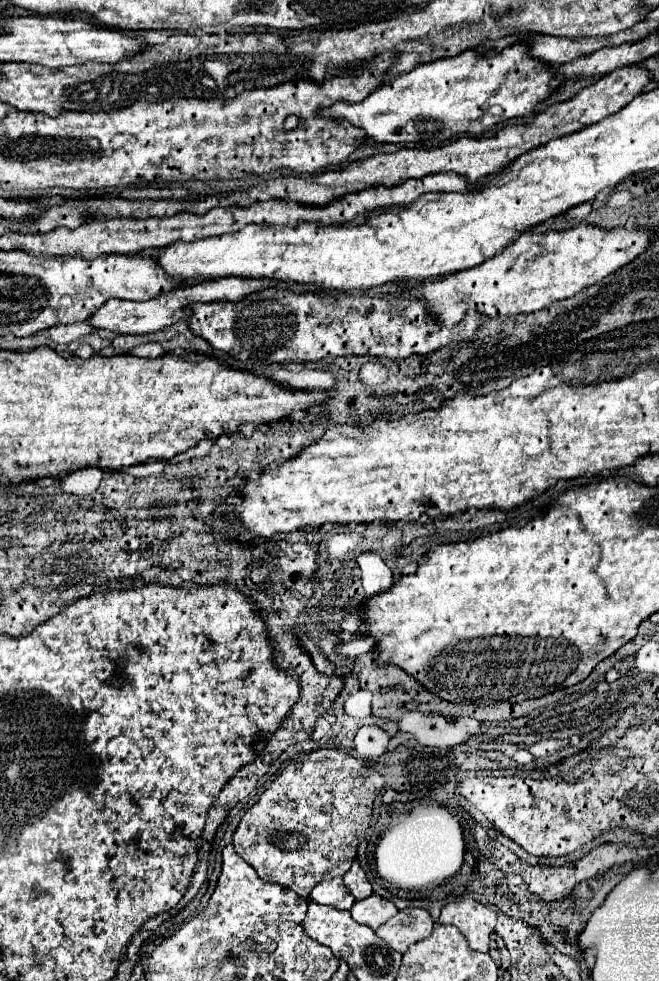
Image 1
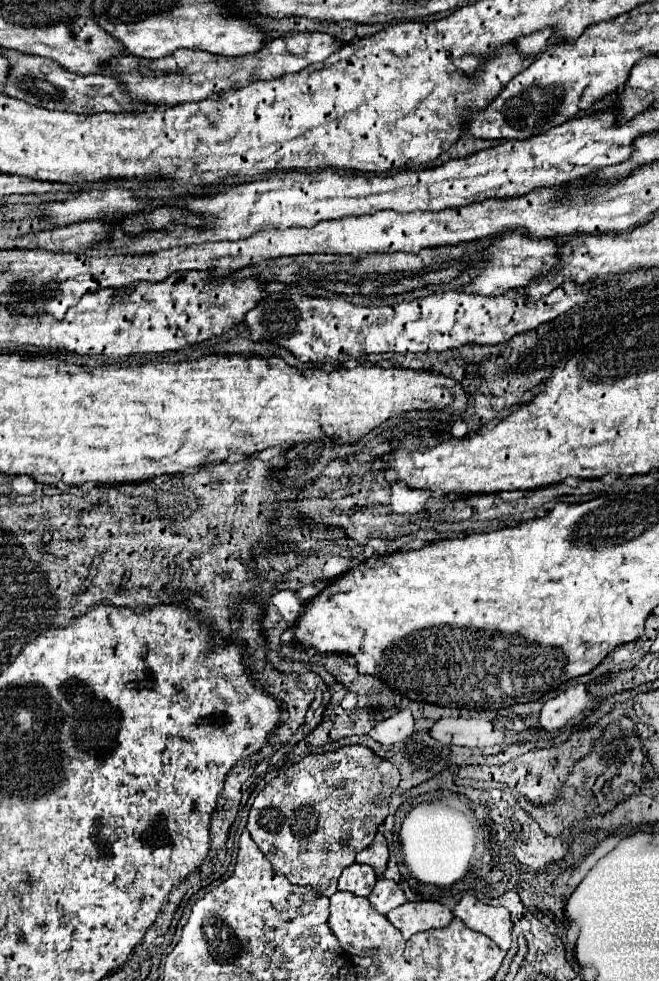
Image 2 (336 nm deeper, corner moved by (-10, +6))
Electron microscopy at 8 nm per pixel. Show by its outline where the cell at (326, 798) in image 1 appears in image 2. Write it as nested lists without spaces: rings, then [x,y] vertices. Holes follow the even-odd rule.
[[[344,746],[334,752],[308,754],[300,762],[292,764],[286,772],[270,780],[264,790],[260,790],[250,808],[246,828],[278,874],[284,874],[292,884],[312,886],[318,894],[332,896],[338,890],[336,882],[342,870],[354,864],[360,850],[370,846],[378,826],[388,816],[388,800],[398,788],[398,782],[398,768],[392,762],[376,756],[366,746]]]

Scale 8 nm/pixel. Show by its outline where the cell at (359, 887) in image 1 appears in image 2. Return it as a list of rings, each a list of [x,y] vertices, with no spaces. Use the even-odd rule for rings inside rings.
[[[378,832],[376,838],[374,838],[374,842],[372,842],[368,848],[364,848],[362,852],[356,854],[356,862],[358,862],[358,864],[368,864],[368,866],[372,866],[374,872],[376,872],[378,876],[382,876],[384,870],[386,870],[386,864],[388,864],[388,856],[390,856],[390,852],[388,852],[386,838]]]

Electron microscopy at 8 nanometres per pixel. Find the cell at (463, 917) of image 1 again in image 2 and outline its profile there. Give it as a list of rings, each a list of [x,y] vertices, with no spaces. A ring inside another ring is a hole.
[[[464,896],[454,908],[454,916],[458,916],[468,928],[492,938],[502,950],[510,948],[512,920],[506,908],[488,906],[474,896]]]

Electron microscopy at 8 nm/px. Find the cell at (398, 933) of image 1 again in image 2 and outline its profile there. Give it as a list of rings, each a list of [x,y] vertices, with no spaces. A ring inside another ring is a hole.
[[[422,900],[422,902],[406,902],[394,910],[390,910],[388,920],[402,932],[402,936],[408,940],[412,934],[432,930],[432,928],[444,928],[452,922],[454,914],[442,906],[440,902]]]

